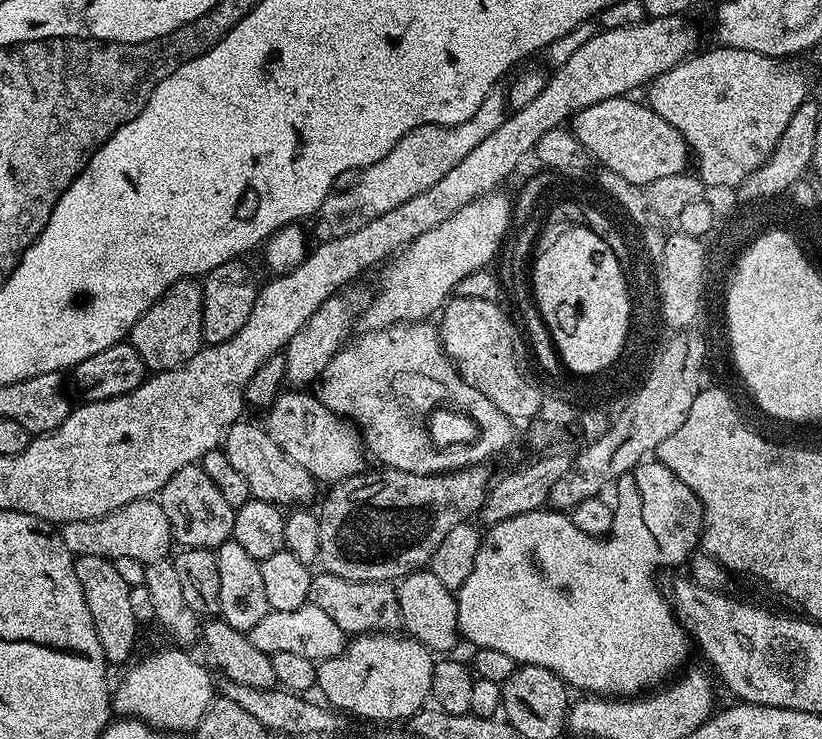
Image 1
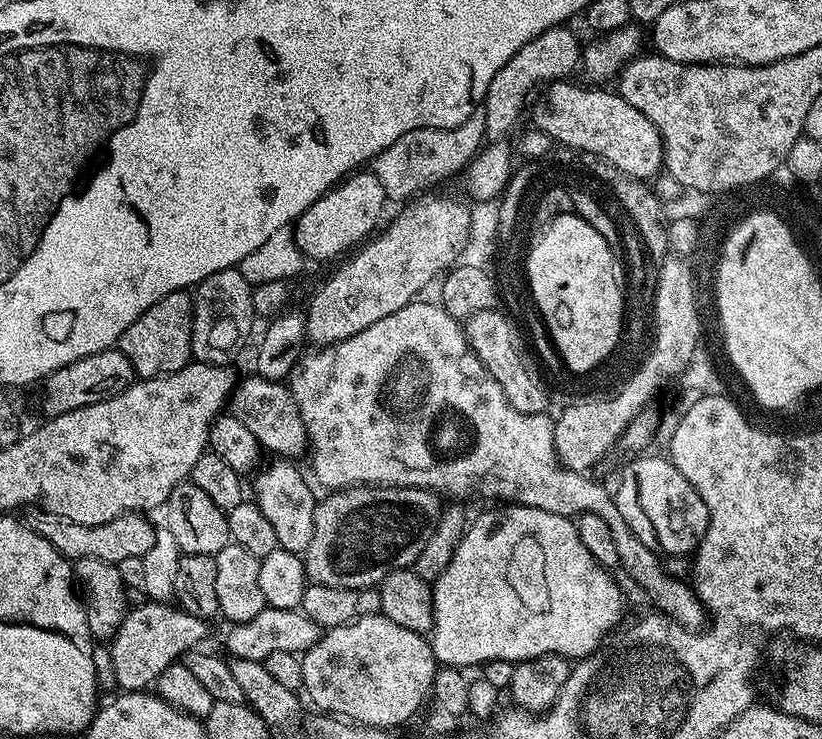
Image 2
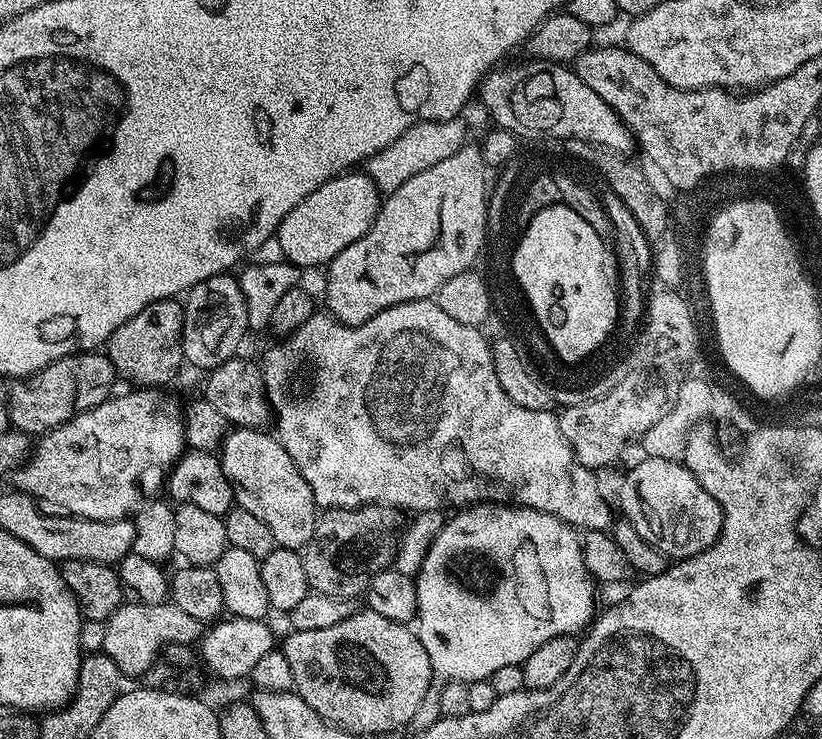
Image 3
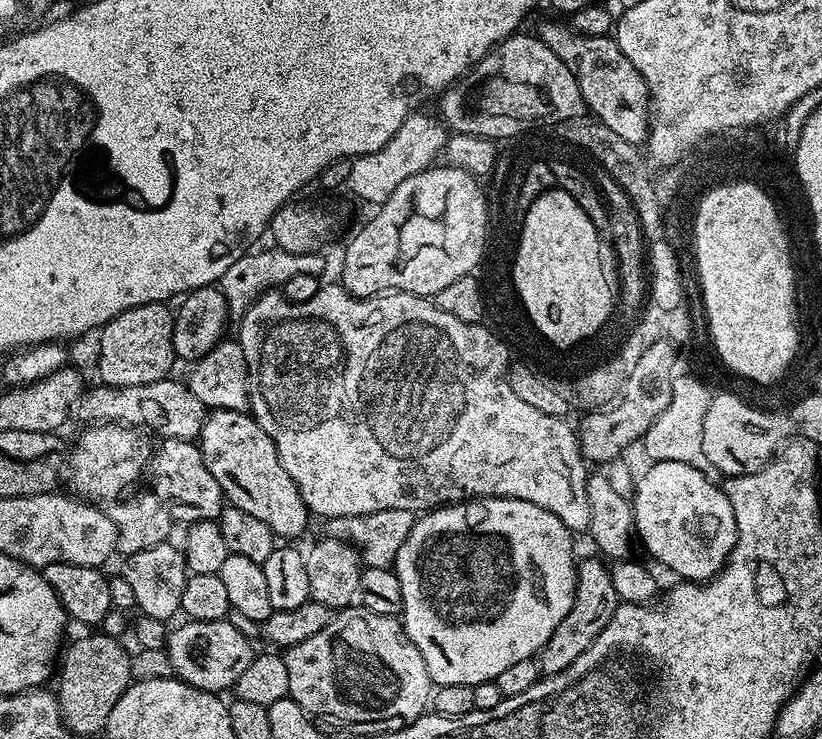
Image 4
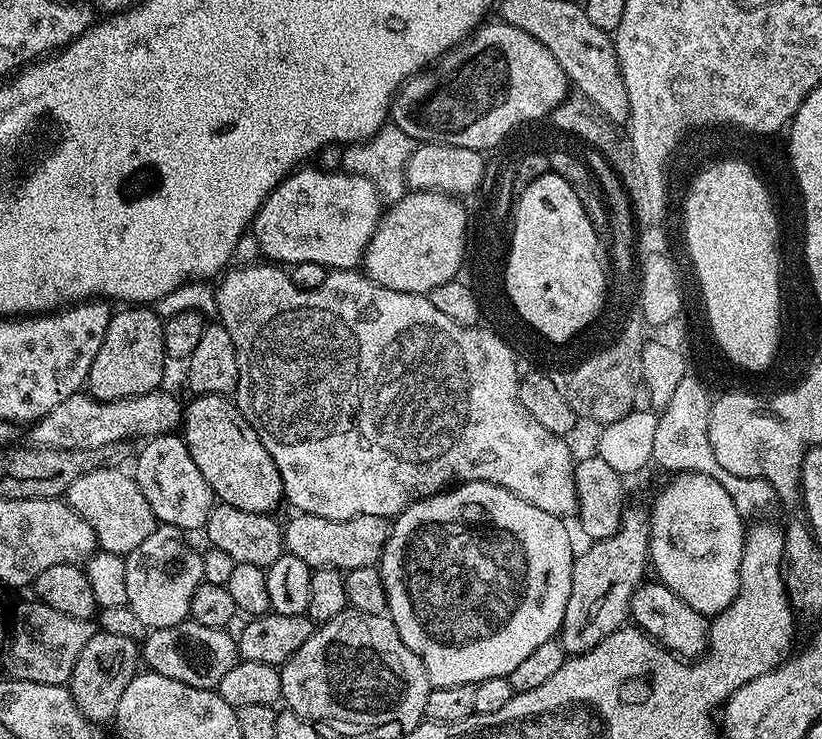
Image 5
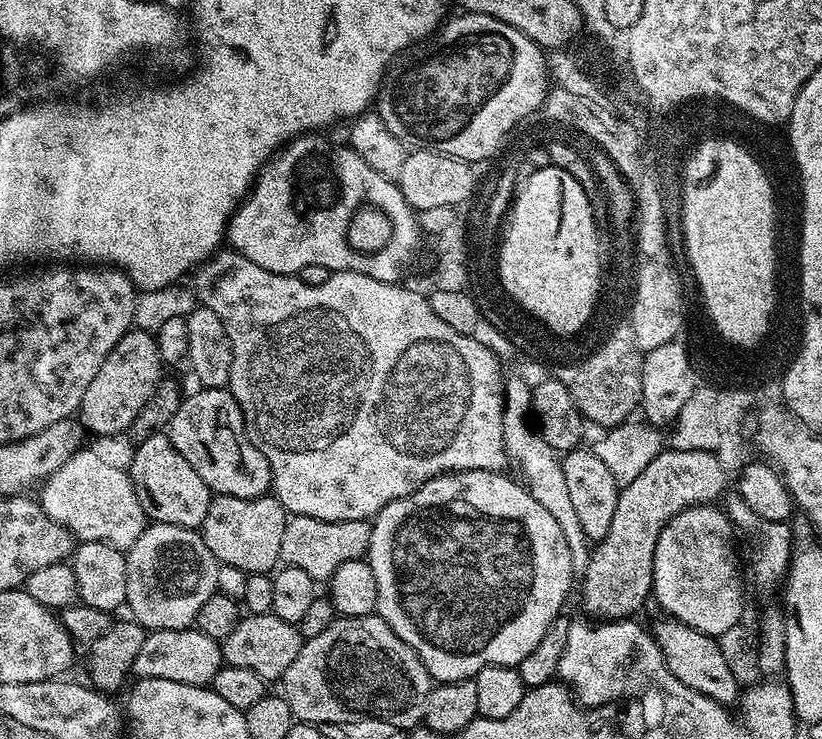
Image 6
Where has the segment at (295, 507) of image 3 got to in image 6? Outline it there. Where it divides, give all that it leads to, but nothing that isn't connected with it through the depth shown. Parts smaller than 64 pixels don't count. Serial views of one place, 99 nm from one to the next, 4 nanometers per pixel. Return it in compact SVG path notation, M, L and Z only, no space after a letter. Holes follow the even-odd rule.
M227 387L205 388L193 396L185 395L172 421L168 423L166 435L174 442L174 450L198 470L198 478L215 495L233 496L253 500L269 495L272 486L270 462L258 450L244 420L238 402Z

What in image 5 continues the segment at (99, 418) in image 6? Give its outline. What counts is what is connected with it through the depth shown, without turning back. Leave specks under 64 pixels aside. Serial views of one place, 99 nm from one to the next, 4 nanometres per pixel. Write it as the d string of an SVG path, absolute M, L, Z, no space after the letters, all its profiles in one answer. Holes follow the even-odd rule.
M124 306L113 311L102 338L102 350L90 366L87 391L95 400L125 400L157 391L164 380L164 321L148 306Z

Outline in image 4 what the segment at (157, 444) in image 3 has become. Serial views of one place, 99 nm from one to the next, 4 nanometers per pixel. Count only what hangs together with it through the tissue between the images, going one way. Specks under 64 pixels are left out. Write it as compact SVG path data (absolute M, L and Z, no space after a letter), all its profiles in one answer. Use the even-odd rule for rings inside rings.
M98 424L85 427L83 431L84 433L77 438L76 445L73 443L70 448L70 467L66 472L66 484L68 480L69 486L73 488L71 491L85 502L104 502L100 500L112 502L123 497L124 488L138 483L140 475L143 472L145 475L149 467L150 447L148 448L147 442L143 440L145 437L137 429L126 428L122 424Z

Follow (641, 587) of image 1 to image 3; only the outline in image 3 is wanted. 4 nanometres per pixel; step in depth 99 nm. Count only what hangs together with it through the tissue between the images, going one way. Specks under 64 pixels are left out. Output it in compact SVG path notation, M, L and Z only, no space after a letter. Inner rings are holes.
M653 456L640 458L632 468L632 480L640 484L640 492L636 488L626 489L624 504L633 512L633 517L641 516L648 523L642 535L648 543L655 544L659 552L672 558L687 558L714 546L724 525L724 515L718 502L702 490L698 478L690 474L686 465L679 460ZM495 502L474 504L457 511L455 515L453 520L452 517L445 519L444 525L440 528L438 535L433 538L426 558L414 577L416 585L415 619L420 620L418 635L422 646L426 646L426 654L430 658L432 671L441 681L486 680L494 674L494 670L498 670L502 666L523 665L524 660L530 658L530 654L534 654L534 650L538 650L538 646L542 646L542 642L550 642L550 638L555 636L570 636L579 633L579 628L584 630L591 625L594 613L597 611L595 592L597 589L594 587L584 565L577 529L566 522L562 522L556 516L539 512L533 508L509 506Z

